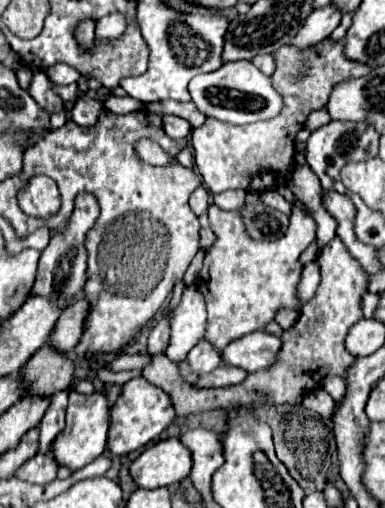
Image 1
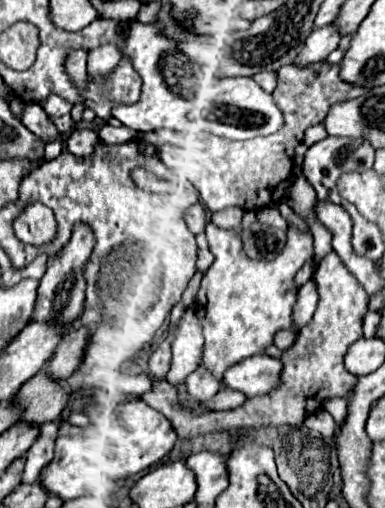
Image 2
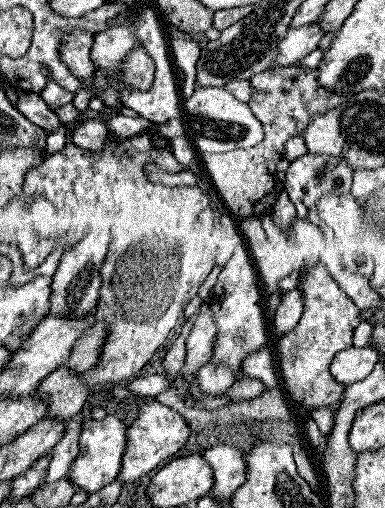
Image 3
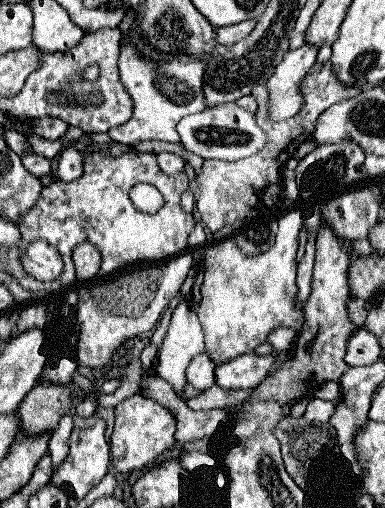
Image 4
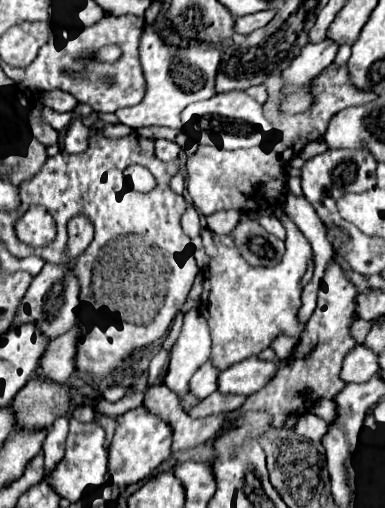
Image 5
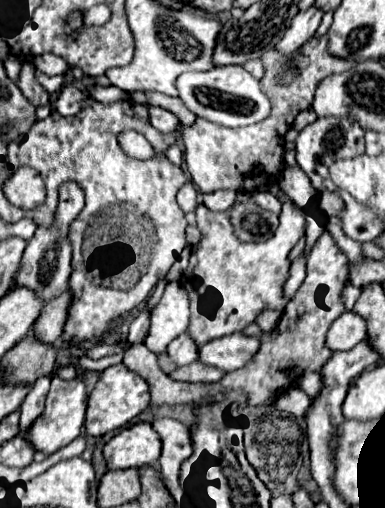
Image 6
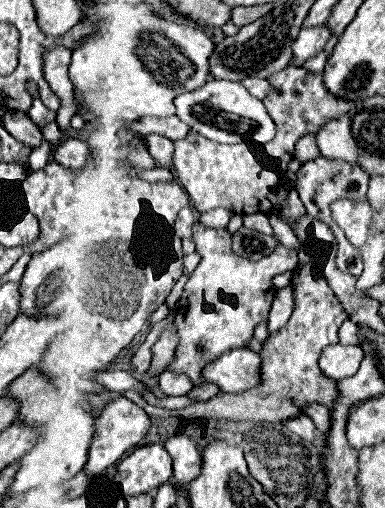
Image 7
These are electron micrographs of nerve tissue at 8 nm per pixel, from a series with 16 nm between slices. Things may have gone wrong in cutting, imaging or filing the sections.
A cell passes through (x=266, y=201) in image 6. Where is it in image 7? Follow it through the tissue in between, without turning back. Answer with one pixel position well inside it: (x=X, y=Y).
(x=259, y=222)

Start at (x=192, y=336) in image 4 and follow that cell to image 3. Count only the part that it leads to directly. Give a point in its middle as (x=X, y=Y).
(x=200, y=343)

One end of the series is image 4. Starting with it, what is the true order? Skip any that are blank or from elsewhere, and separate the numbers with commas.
4, 5, 6, 1, 2, 3, 7

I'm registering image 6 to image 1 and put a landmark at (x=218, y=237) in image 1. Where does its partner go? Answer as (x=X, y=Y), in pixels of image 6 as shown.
(x=206, y=237)

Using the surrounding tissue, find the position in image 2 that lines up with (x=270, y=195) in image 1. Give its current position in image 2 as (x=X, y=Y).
(x=267, y=211)

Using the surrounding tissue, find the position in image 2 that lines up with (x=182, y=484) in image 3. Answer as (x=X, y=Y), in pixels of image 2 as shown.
(x=168, y=489)

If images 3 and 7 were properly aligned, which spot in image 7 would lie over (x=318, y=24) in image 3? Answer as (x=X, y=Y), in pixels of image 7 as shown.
(x=323, y=28)

